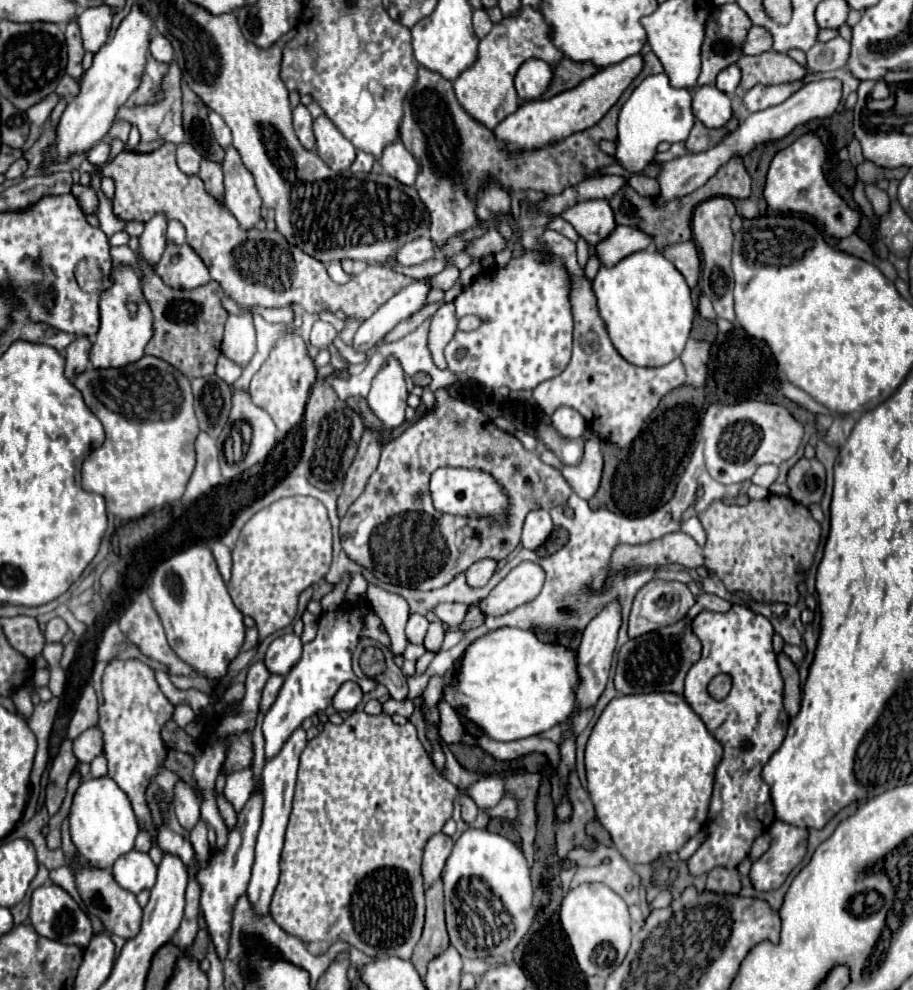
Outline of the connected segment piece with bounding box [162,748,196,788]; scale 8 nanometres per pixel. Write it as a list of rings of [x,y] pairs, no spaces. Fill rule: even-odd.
[[[170,748],[166,752],[166,758],[164,758],[162,764],[196,788],[196,782],[192,780],[192,768],[194,768],[194,756],[192,754],[186,754],[186,752],[180,752],[176,748]]]

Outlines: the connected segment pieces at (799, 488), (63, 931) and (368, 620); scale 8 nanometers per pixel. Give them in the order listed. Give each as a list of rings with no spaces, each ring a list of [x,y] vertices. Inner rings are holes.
[[[800,458],[788,472],[788,486],[790,486],[790,496],[804,504],[818,504],[824,494],[824,466],[812,458]]]
[[[44,884],[32,892],[30,920],[32,920],[34,930],[48,940],[56,940],[62,944],[74,944],[78,948],[86,948],[92,940],[92,924],[88,916],[78,908],[78,904],[70,898],[70,894],[56,884]]]
[[[366,604],[350,606],[344,612],[336,610],[336,612],[328,612],[328,614],[320,616],[320,628],[318,628],[316,640],[304,644],[304,654],[302,654],[300,662],[288,672],[276,702],[272,704],[272,708],[264,716],[262,732],[264,732],[266,760],[272,760],[272,756],[276,756],[276,752],[280,752],[280,748],[284,746],[288,736],[306,718],[310,718],[316,712],[322,712],[322,710],[328,708],[334,694],[338,692],[338,688],[344,682],[348,682],[348,680],[356,682],[362,688],[362,692],[370,692],[370,690],[376,688],[374,680],[360,680],[352,672],[352,662],[350,660],[352,660],[352,652],[355,650],[356,642],[358,642],[360,636],[368,636],[368,638],[374,638],[374,640],[378,640],[386,646],[390,646],[388,634],[380,632],[380,618]]]

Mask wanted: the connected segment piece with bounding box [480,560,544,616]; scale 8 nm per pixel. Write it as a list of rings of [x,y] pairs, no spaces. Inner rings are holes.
[[[520,562],[508,572],[508,576],[490,592],[488,598],[480,600],[484,614],[500,616],[526,602],[532,602],[544,584],[544,570],[536,562]]]

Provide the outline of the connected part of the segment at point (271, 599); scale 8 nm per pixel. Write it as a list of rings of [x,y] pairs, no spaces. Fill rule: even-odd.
[[[299,476],[288,478],[283,483],[288,484],[285,487],[283,484],[276,485],[274,488],[292,488],[294,492],[284,496],[282,500],[276,500],[274,504],[260,510],[258,514],[254,514],[242,528],[236,548],[232,550],[234,566],[232,566],[232,580],[228,582],[228,592],[234,600],[234,606],[244,616],[250,616],[256,620],[260,634],[272,634],[292,624],[296,610],[298,610],[300,592],[320,582],[330,570],[330,562],[332,562],[332,530],[330,530],[328,512],[320,500],[306,494],[308,486],[316,487],[312,486],[307,479],[303,480]]]

